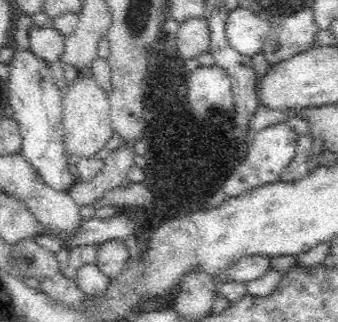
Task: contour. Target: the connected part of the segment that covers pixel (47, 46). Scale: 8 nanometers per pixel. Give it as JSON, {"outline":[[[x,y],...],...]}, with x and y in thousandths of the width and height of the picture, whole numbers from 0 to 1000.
{"outline":[[[160,84],[86,93],[86,152],[142,205],[183,199],[195,115]]]}

